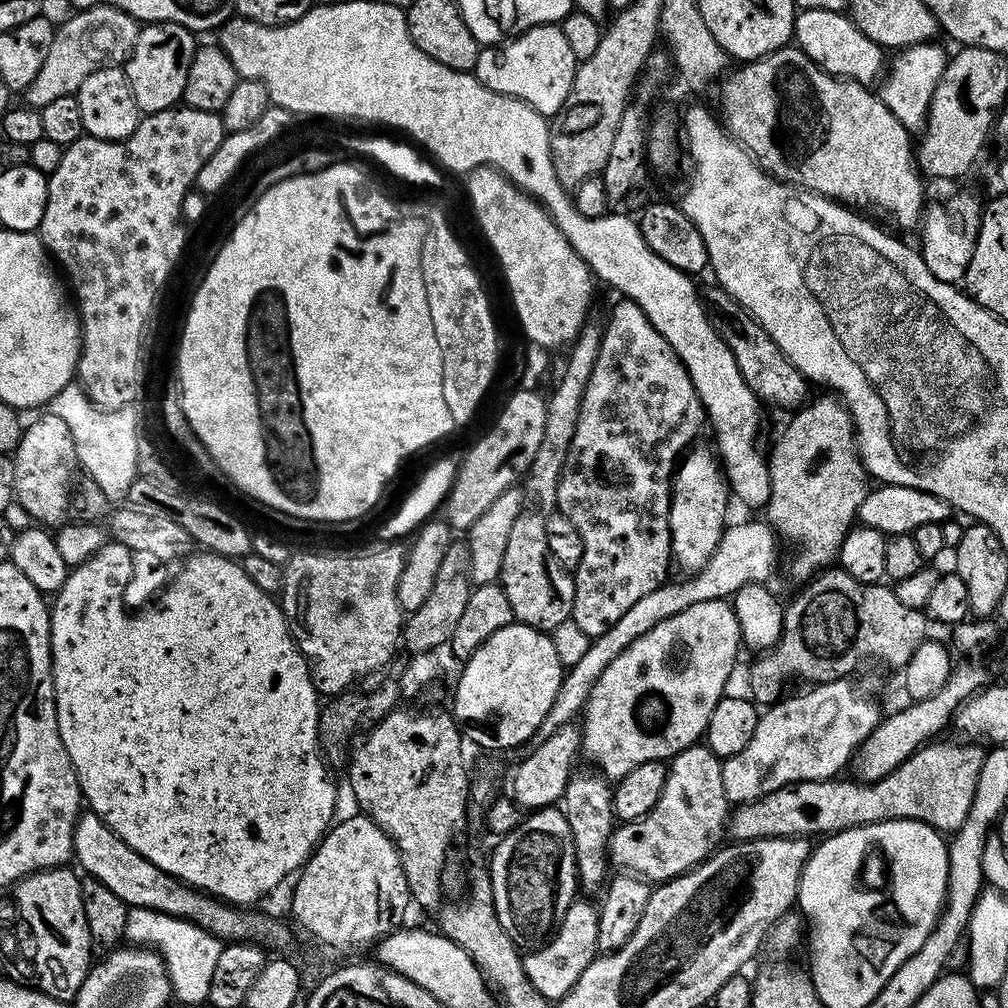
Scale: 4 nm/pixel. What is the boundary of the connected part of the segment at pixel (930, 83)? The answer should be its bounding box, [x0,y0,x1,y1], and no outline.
[878,42,950,129]

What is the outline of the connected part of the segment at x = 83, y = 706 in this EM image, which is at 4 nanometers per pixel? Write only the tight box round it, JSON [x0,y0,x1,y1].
[50,549,336,906]

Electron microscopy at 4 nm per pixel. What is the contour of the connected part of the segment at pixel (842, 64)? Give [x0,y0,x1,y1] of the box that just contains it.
[794,8,886,86]

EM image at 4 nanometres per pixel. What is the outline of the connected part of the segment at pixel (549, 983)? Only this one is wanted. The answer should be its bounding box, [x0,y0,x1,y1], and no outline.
[524,898,598,1002]

